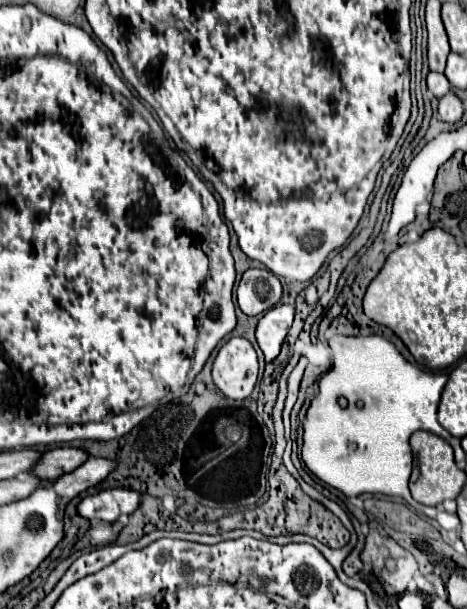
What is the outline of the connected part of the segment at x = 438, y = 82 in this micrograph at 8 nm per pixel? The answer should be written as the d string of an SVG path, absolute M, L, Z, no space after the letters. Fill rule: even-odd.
M430 72L428 78L426 78L426 86L428 90L436 96L436 98L442 98L444 94L450 92L450 82L444 74L438 74L438 72Z

